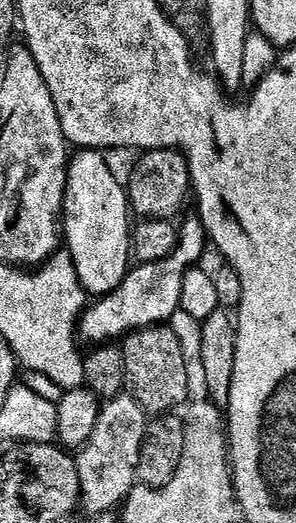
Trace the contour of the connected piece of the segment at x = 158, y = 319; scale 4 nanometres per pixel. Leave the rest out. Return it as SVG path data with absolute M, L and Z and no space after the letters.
M199 215L192 217L180 224L179 240L171 256L165 260L154 261L152 264L139 264L129 271L128 277L107 296L101 296L96 304L81 315L78 332L81 337L94 342L112 342L124 338L129 333L139 332L153 325L163 325L171 321L176 312L181 311L180 299L182 298L183 279L189 268L197 267L204 256L204 247L209 247L208 233L204 231L204 223Z

